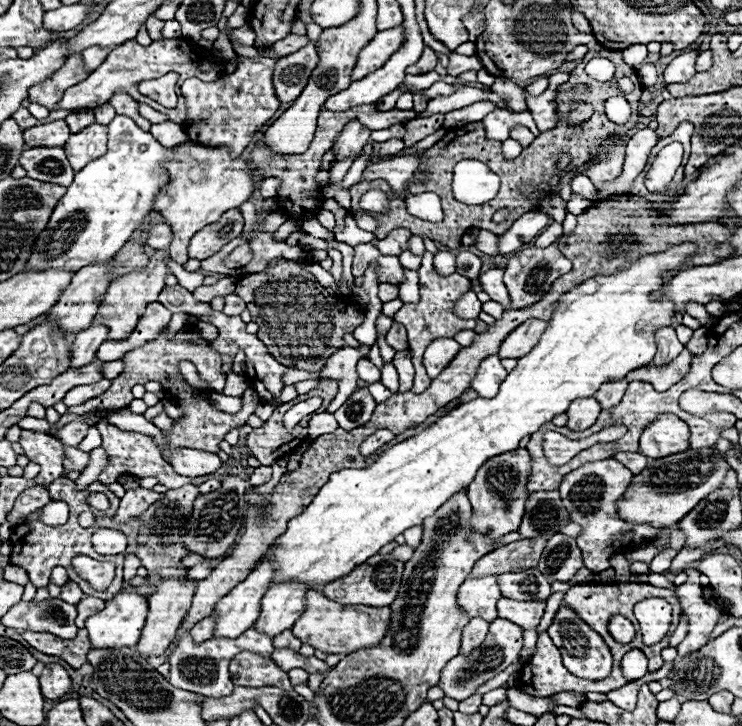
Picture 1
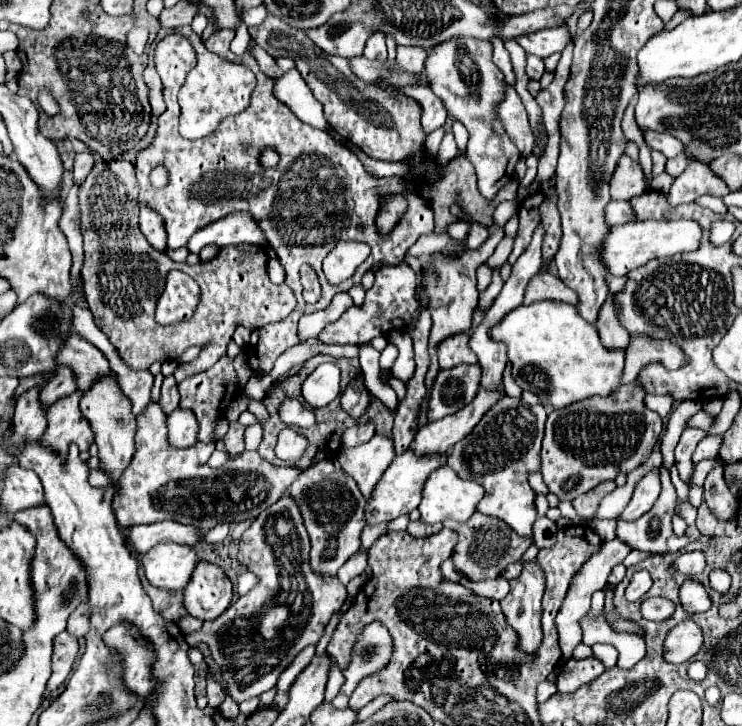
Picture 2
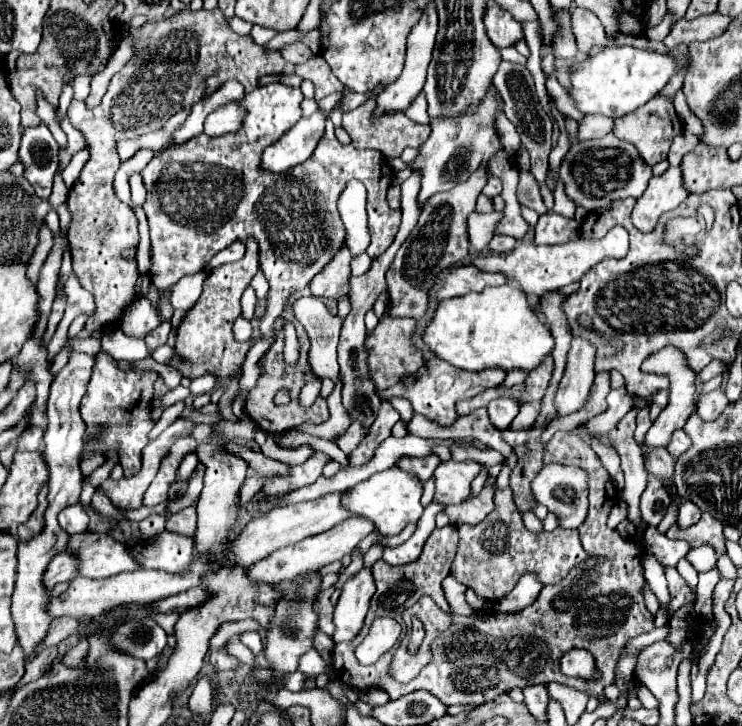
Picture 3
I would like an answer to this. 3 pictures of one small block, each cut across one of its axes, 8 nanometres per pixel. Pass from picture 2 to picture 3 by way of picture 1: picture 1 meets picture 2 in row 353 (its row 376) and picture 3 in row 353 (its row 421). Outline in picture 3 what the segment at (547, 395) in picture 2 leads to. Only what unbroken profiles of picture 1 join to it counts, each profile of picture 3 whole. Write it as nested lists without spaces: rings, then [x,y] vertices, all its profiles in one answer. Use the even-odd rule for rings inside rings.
[[[512,284],[442,300],[422,338],[438,358],[462,370],[502,368],[532,372],[554,350],[550,330],[540,322],[526,294]]]

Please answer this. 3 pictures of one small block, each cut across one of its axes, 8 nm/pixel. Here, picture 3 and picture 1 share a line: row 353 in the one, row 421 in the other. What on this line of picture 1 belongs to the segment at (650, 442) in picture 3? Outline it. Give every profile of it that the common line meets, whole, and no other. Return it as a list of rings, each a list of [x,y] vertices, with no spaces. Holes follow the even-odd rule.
[[[660,414],[658,416],[658,422],[652,422],[640,436],[640,452],[646,456],[646,458],[666,458],[670,454],[678,454],[678,452],[684,452],[690,448],[690,430],[688,426],[674,414]]]

